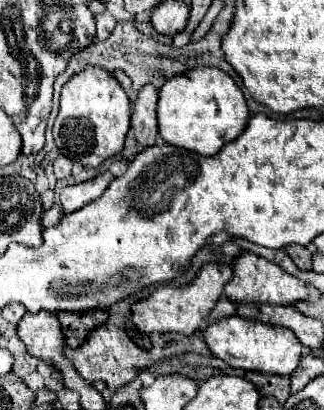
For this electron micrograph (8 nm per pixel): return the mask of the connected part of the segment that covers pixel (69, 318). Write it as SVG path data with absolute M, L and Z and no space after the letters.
M90 311L90 313L58 313L58 321L62 321L62 331L66 333L66 345L76 349L80 347L88 335L102 323L106 323L106 311Z

